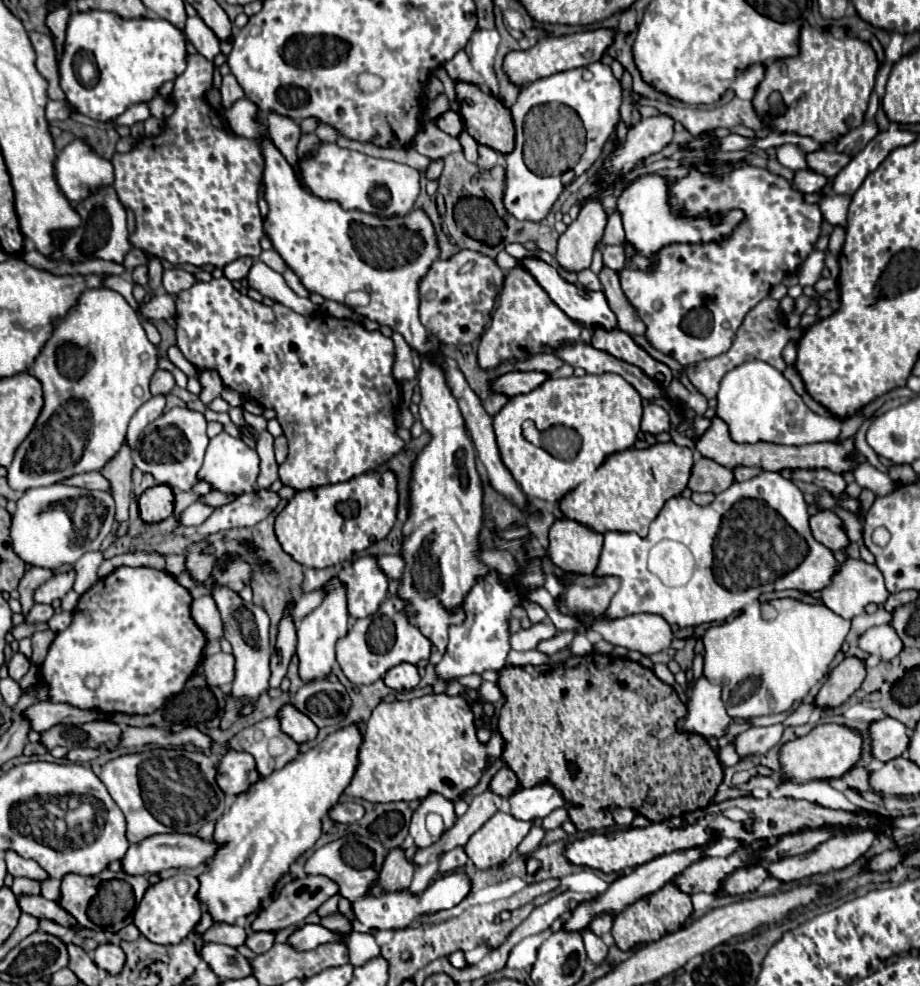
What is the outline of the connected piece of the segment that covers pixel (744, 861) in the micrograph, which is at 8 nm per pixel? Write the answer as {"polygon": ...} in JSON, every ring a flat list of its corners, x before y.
{"polygon":[[740,847,730,857,702,857,700,861,692,863,690,867,686,867,674,879,674,885,680,891,688,893,688,895,698,893,698,891,716,893,726,875,730,875,732,871,736,871,736,869,740,869,744,865,754,865,756,863,752,853,754,853,754,849]]}

